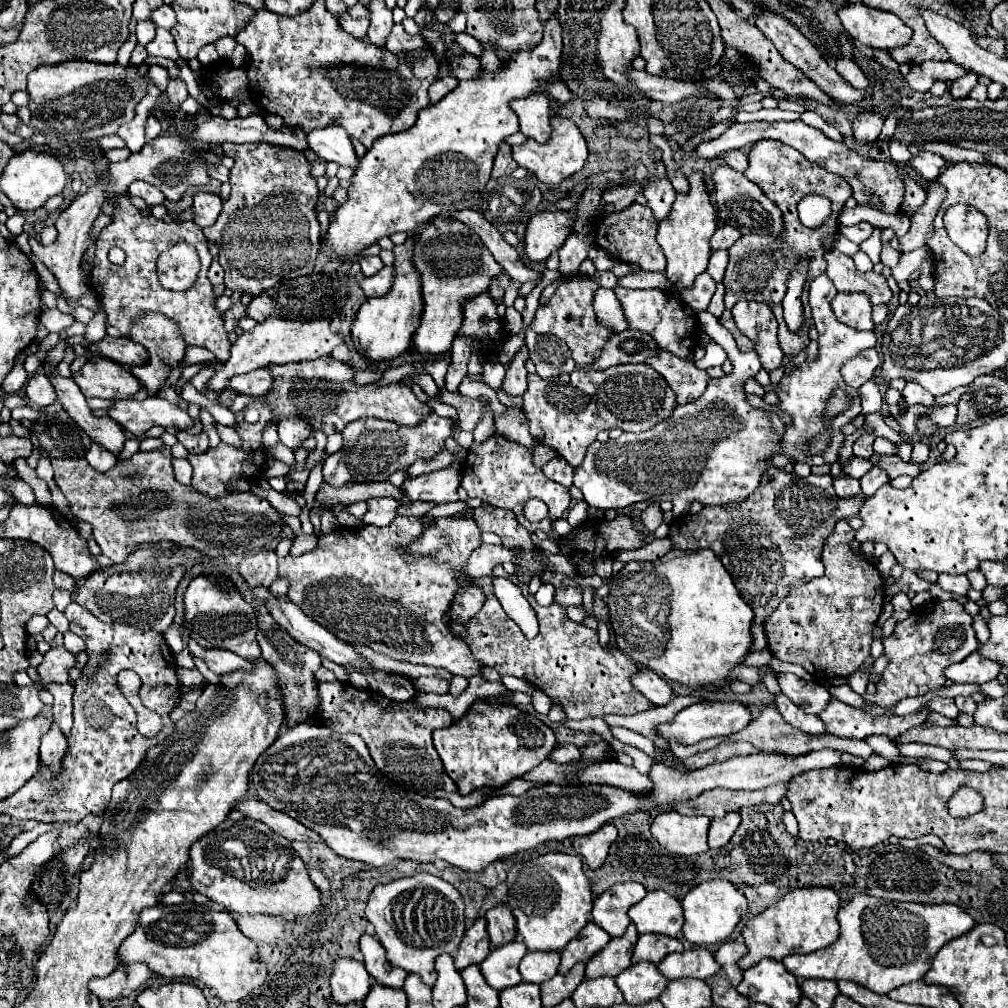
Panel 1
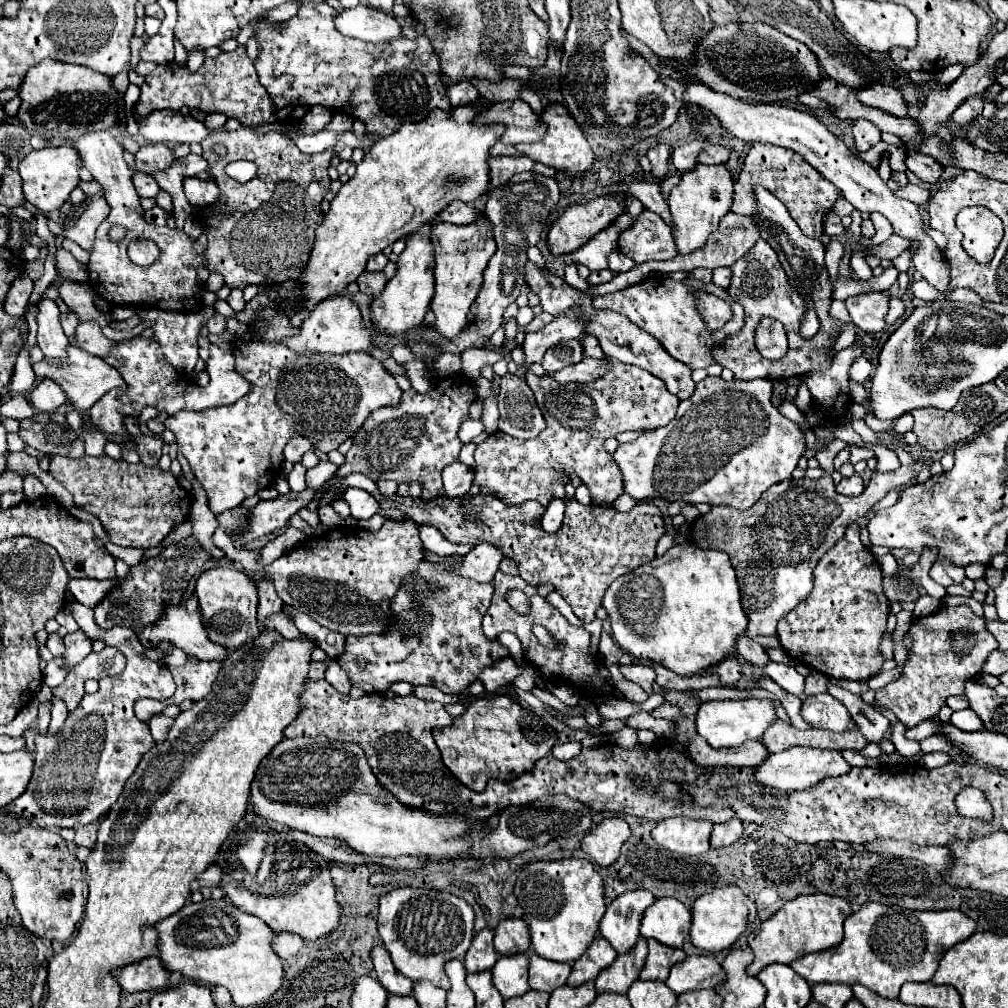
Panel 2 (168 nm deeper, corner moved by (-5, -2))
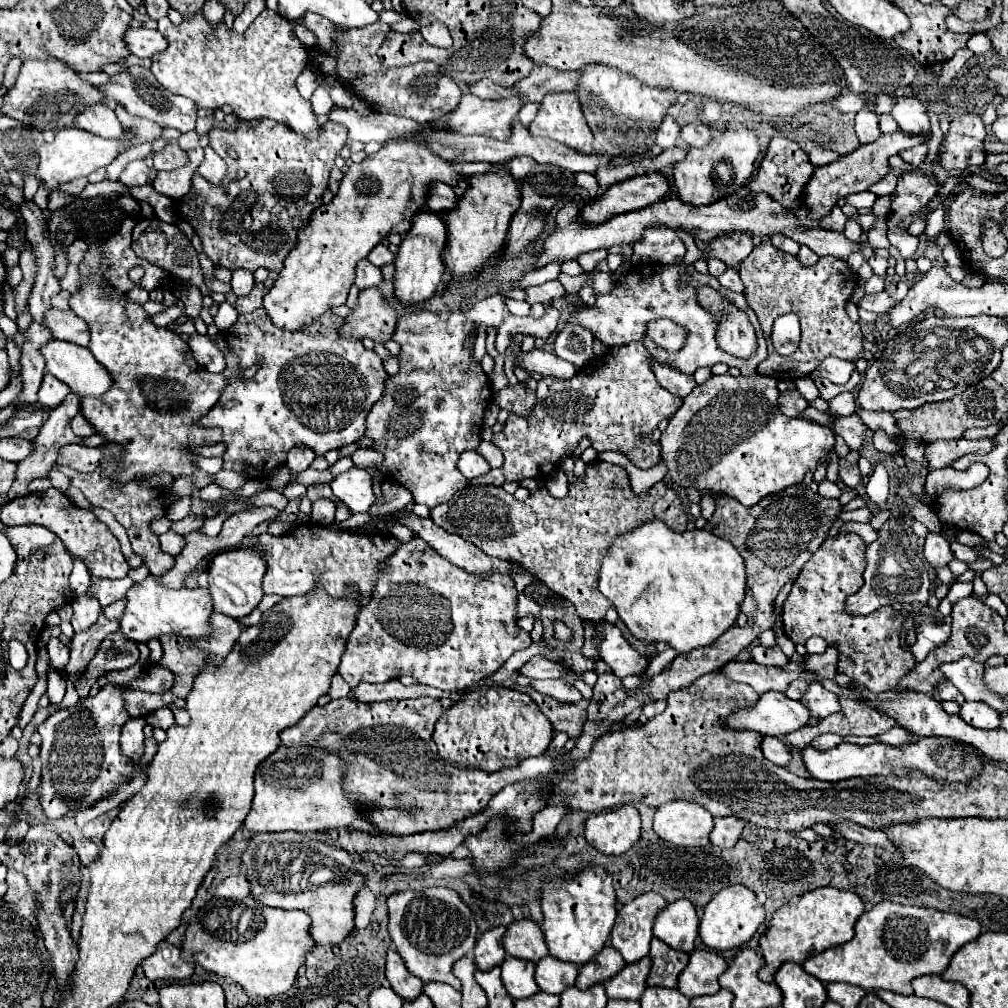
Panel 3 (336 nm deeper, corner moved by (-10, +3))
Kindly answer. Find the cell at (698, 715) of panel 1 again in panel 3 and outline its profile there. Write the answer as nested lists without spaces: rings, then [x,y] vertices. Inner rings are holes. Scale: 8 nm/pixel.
[[[768,691],[752,709],[740,709],[726,719],[730,729],[750,729],[762,735],[784,737],[810,721],[810,711],[800,701],[788,699],[784,693]]]

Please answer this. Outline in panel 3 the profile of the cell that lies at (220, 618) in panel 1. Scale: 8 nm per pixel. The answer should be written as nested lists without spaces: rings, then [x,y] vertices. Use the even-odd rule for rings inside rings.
[[[238,547],[238,549],[230,549],[230,551],[222,551],[218,553],[212,563],[210,563],[210,595],[214,601],[214,611],[230,615],[234,619],[248,615],[250,611],[254,611],[260,603],[260,599],[264,597],[262,591],[262,577],[266,573],[266,559],[264,553],[256,547]]]

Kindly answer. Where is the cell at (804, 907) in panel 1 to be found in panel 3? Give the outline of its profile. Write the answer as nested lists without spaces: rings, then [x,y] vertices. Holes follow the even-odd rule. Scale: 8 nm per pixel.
[[[832,887],[808,891],[800,897],[798,905],[788,903],[780,907],[772,917],[768,931],[760,937],[760,949],[766,959],[766,965],[760,969],[760,979],[772,983],[782,963],[786,961],[802,963],[808,957],[814,957],[834,945],[848,943],[854,937],[854,925],[862,913],[864,913],[864,903],[856,893]]]

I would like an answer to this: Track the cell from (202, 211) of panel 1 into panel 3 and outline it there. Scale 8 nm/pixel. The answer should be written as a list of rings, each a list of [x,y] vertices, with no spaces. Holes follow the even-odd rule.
[[[206,147],[204,149],[204,163],[198,167],[198,173],[202,177],[206,177],[208,181],[218,185],[222,181],[224,173],[226,173],[226,163],[224,163],[224,159],[212,147]]]

